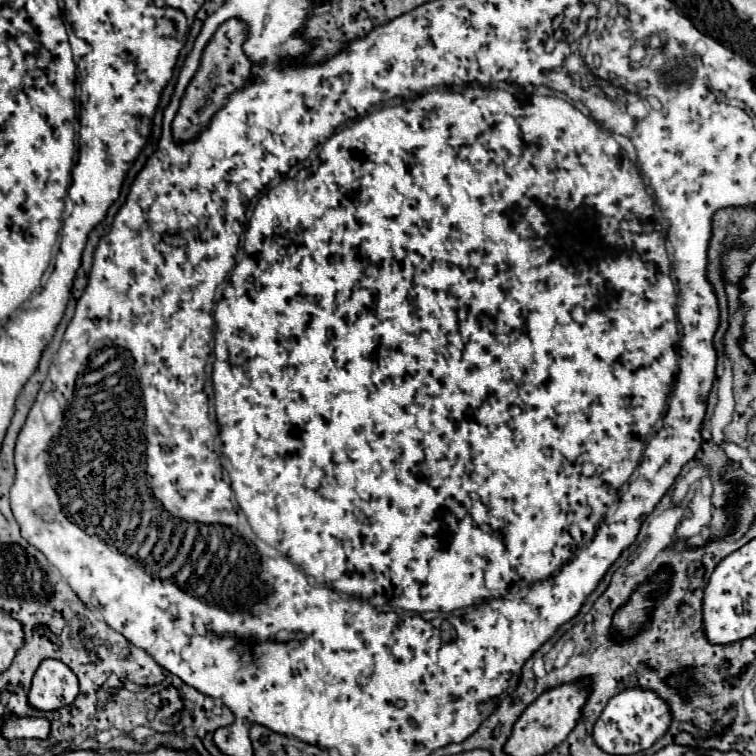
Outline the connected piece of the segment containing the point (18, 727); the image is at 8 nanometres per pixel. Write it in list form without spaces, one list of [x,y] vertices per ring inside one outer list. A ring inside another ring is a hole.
[[[9,716],[3,726],[5,738],[49,738],[51,722],[47,718],[13,718]]]

